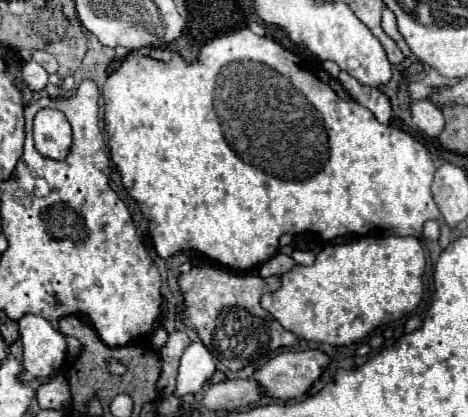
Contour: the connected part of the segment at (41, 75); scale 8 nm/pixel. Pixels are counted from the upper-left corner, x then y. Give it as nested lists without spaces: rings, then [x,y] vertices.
[[[25,62],[21,68],[21,80],[23,84],[31,90],[31,92],[41,92],[47,82],[49,82],[49,74],[45,72],[43,66],[39,66],[37,62]]]

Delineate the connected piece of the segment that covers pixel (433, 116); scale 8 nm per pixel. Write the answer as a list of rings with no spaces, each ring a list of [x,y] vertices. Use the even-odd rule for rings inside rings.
[[[413,102],[411,104],[412,128],[429,138],[439,138],[439,134],[445,128],[445,120],[441,110],[435,110],[435,106],[427,106],[427,102]]]

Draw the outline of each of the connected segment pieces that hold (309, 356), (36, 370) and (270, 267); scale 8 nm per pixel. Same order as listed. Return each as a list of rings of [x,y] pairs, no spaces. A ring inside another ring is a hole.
[[[321,350],[281,352],[267,364],[257,368],[253,372],[253,380],[257,380],[263,394],[291,400],[303,396],[321,376],[327,364],[329,356]]]
[[[25,314],[21,320],[23,340],[23,380],[43,380],[57,372],[67,354],[65,336],[51,326],[49,320],[35,314]]]
[[[277,252],[273,258],[269,258],[267,262],[261,264],[259,268],[259,276],[267,278],[267,276],[281,276],[285,274],[287,270],[293,268],[293,258],[289,254],[283,254],[283,252]]]

